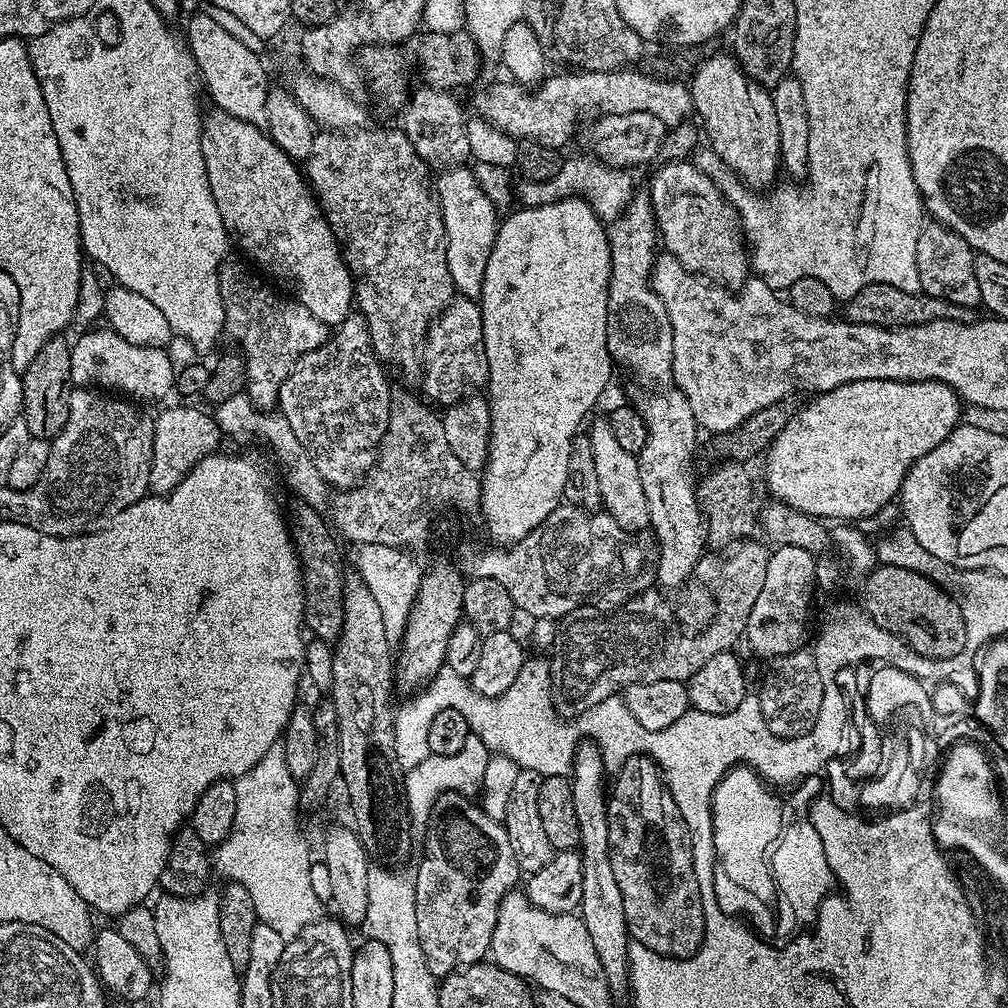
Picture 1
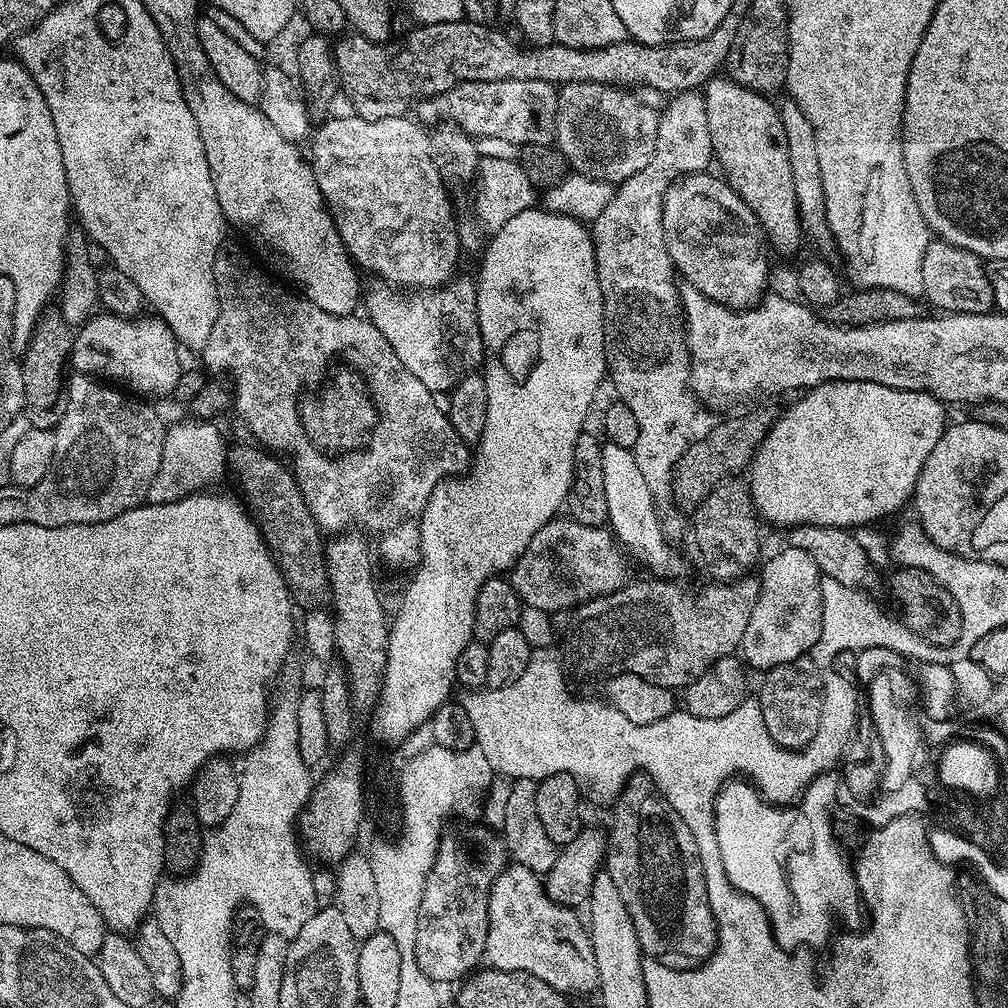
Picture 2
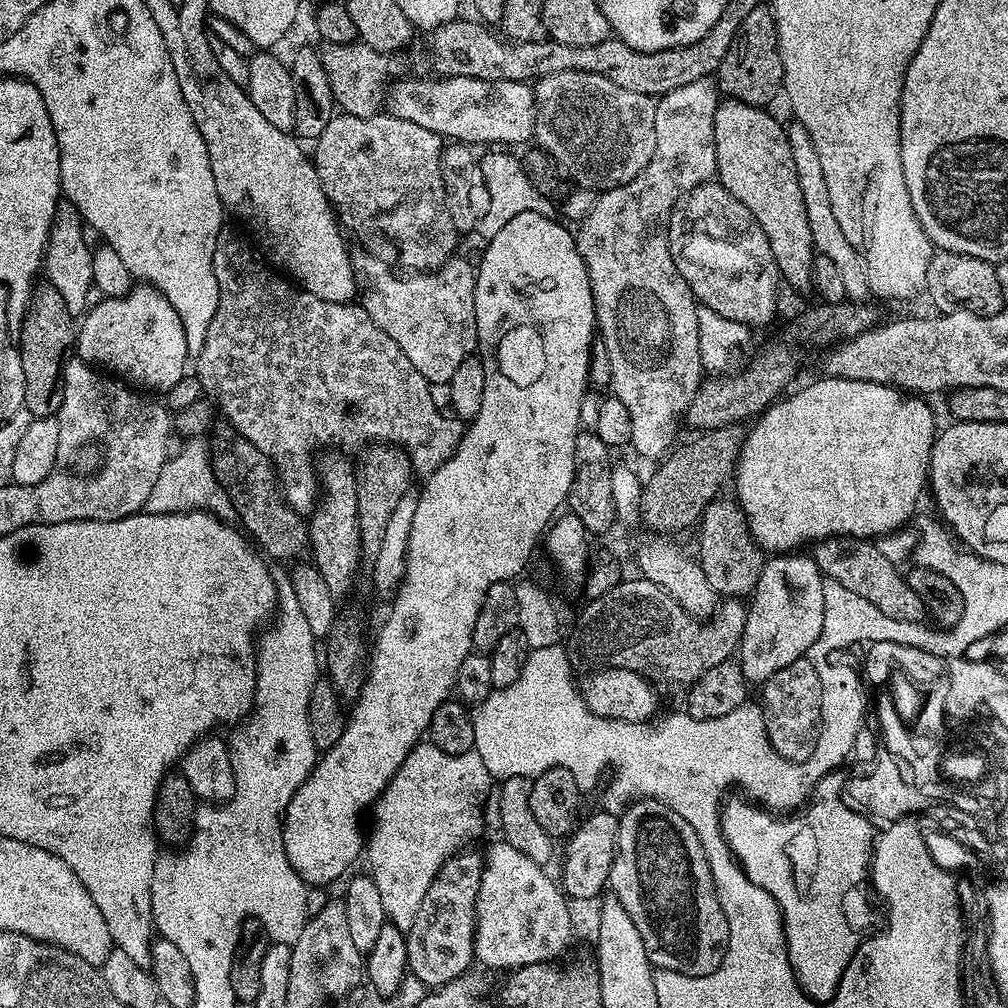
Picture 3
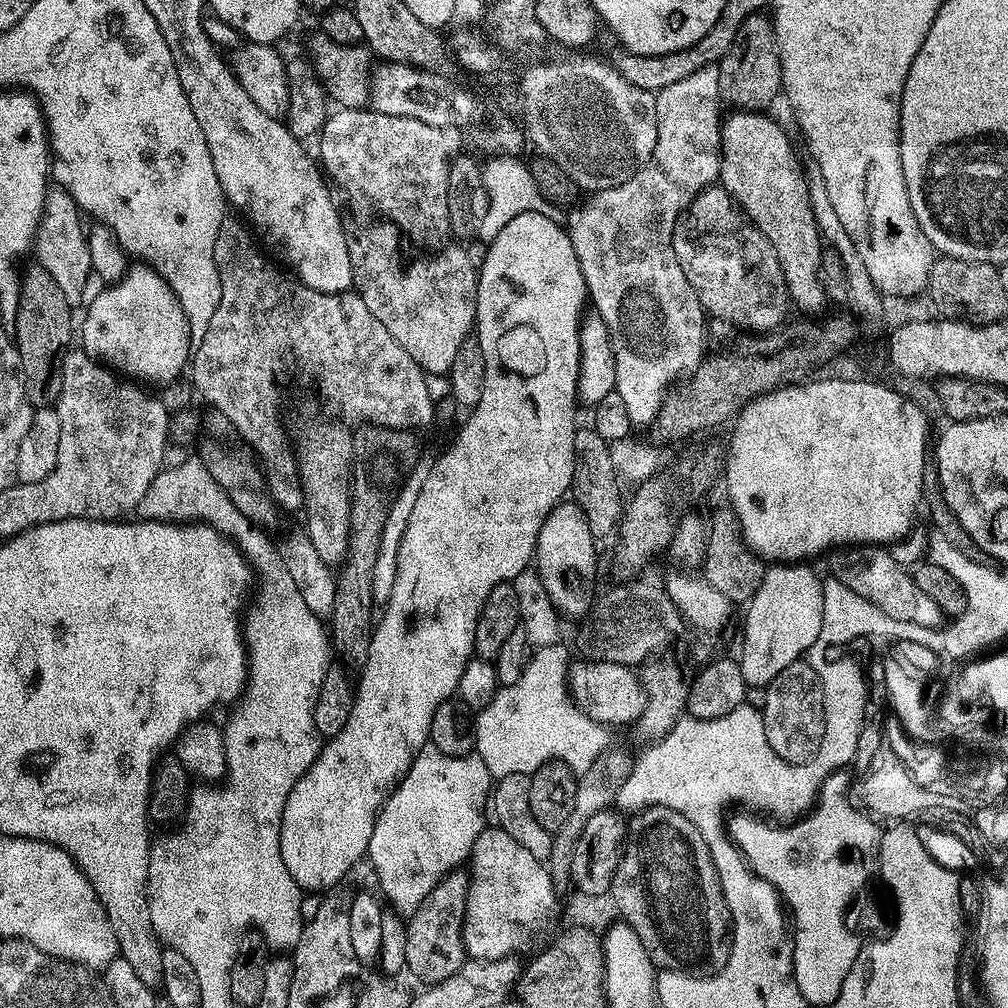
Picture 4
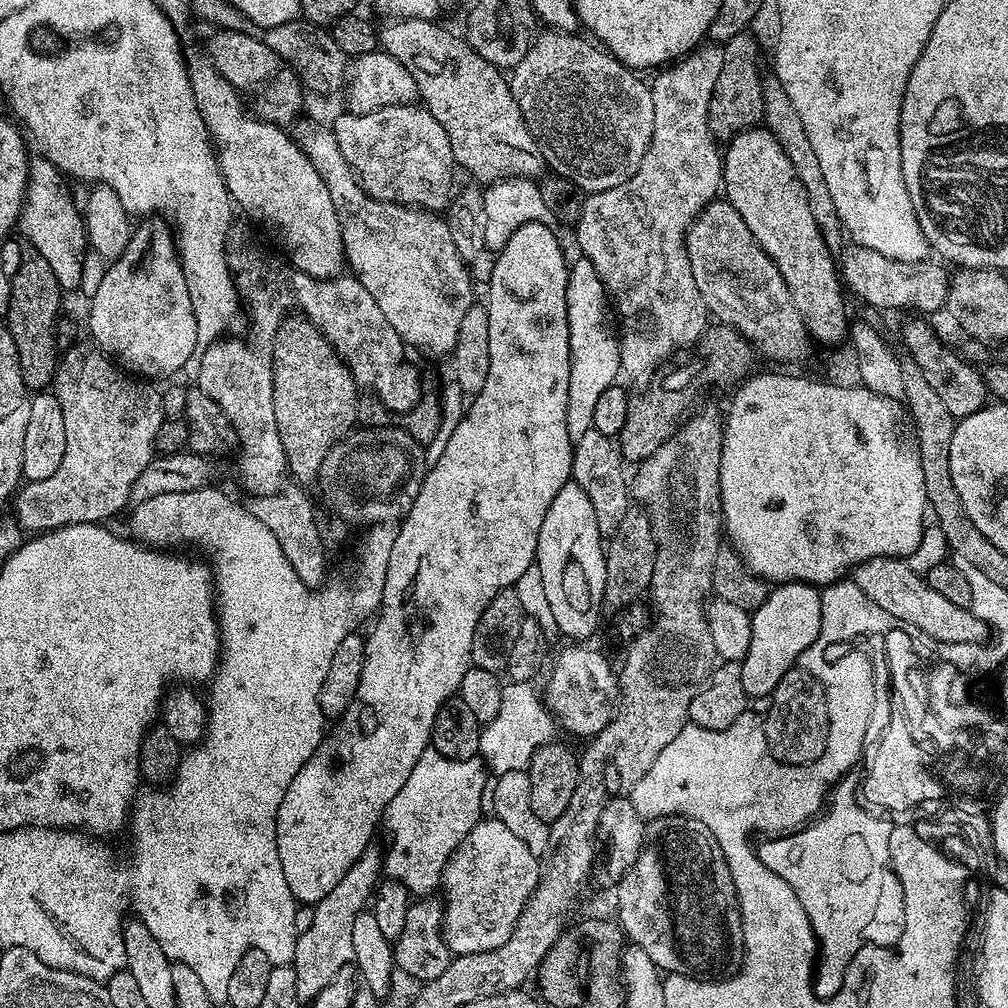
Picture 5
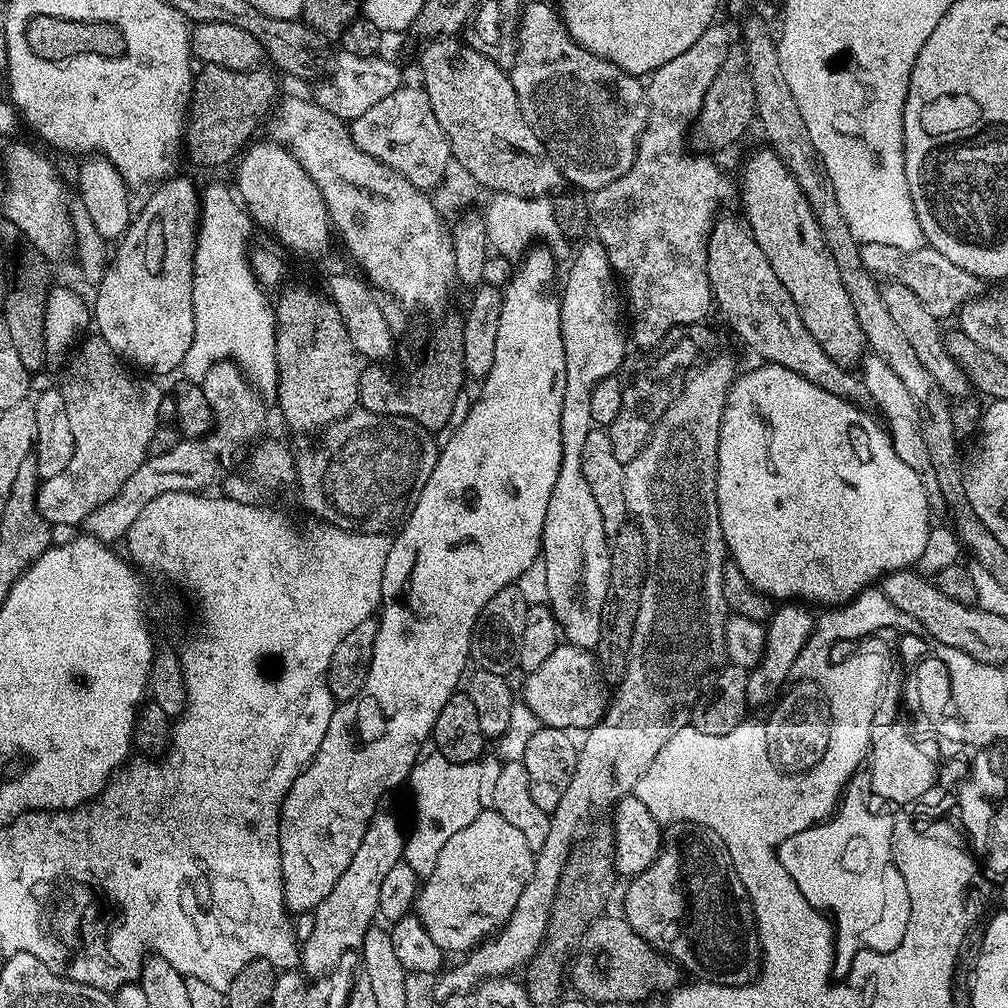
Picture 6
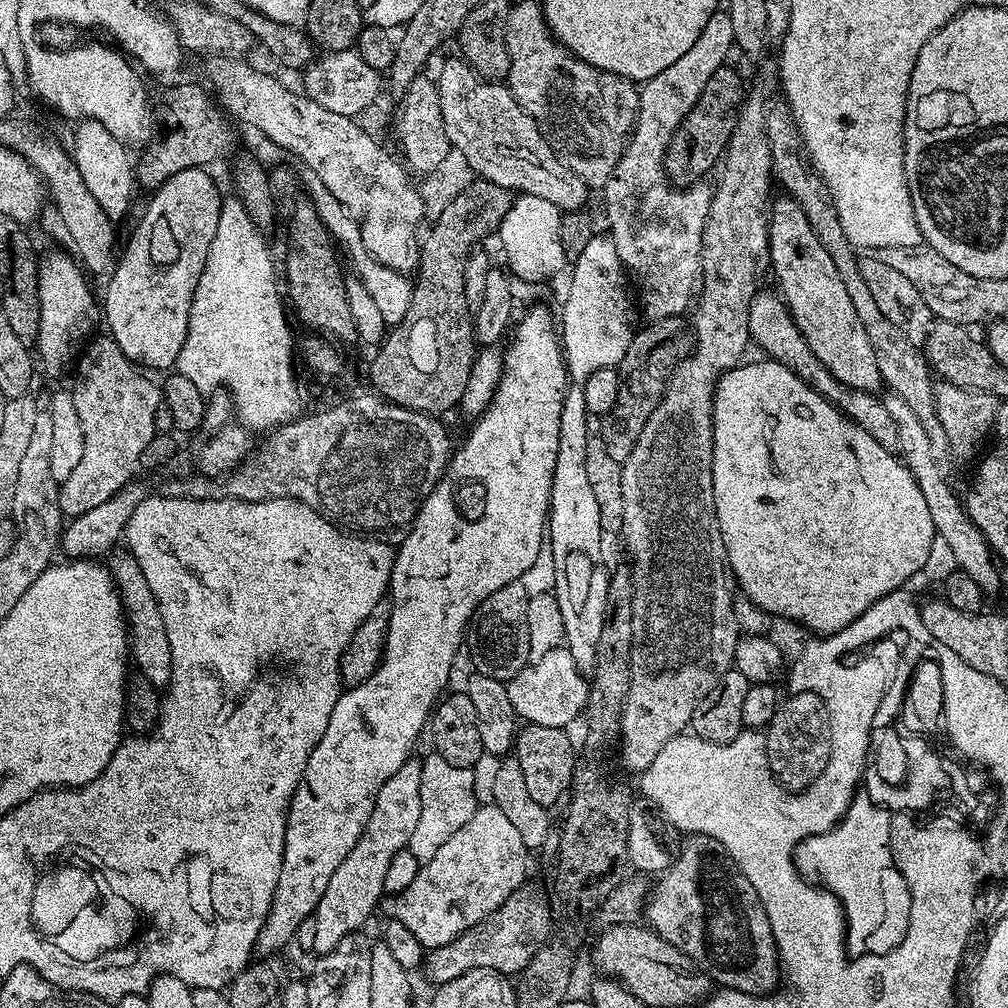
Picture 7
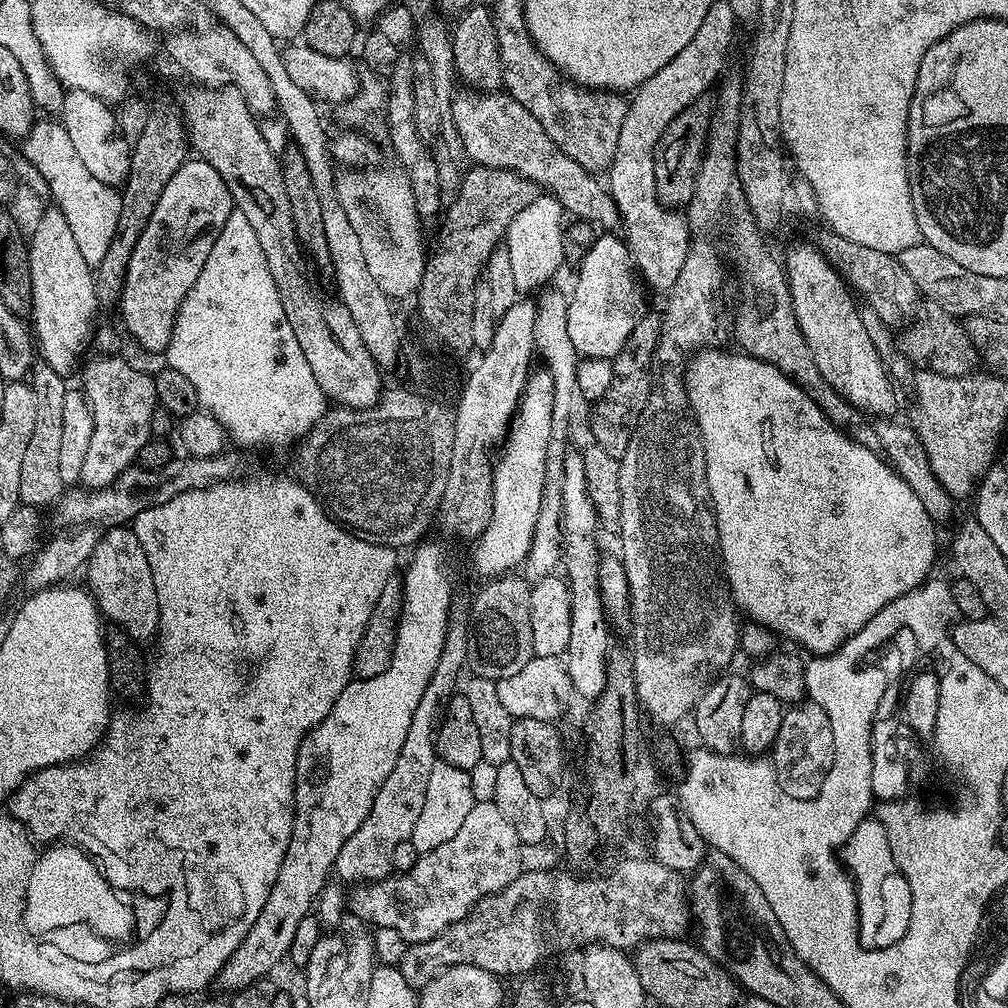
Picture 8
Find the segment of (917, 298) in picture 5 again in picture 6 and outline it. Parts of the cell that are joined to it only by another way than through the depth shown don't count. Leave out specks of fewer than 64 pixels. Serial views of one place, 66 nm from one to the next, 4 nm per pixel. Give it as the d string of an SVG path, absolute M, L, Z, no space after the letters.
M870 242L860 244L860 258L865 271L873 278L881 276L881 281L895 282L914 290L914 294L918 294L918 302L922 302L922 306L926 306L926 310L930 310L930 314L937 318L955 317L960 307L982 288L980 277L962 270L962 266L954 266L946 254L930 246L907 252L898 250L898 246L882 246L882 242Z

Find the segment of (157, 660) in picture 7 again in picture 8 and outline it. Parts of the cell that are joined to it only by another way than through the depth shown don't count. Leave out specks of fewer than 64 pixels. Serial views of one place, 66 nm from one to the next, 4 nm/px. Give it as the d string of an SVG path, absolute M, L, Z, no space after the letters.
M112 526L101 535L98 546L94 546L94 552L88 558L87 572L86 587L97 600L101 613L109 621L114 620L131 640L144 646L151 636L153 639L159 633L160 611L158 590L154 590L154 574L150 570L150 562L146 562L142 542L138 542L131 527Z

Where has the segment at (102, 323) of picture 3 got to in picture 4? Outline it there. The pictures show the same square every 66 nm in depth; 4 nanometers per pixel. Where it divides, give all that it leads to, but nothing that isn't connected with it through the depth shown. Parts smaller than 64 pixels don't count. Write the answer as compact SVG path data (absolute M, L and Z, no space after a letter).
M133 263L119 280L97 291L94 302L87 305L85 312L88 313L84 316L84 325L81 328L79 325L78 336L84 339L83 351L99 360L101 364L133 381L163 386L171 380L181 379L183 372L180 371L183 368L185 371L189 367L190 353L194 348L192 331L188 328L188 319L182 310L180 300L167 281L152 264L136 263Z

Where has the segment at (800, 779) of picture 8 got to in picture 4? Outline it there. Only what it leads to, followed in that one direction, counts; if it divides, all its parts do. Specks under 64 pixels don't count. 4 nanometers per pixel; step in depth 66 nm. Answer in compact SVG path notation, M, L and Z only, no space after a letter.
M798 659L789 664L765 687L764 694L761 716L774 754L792 764L811 763L825 734L824 687L811 663Z

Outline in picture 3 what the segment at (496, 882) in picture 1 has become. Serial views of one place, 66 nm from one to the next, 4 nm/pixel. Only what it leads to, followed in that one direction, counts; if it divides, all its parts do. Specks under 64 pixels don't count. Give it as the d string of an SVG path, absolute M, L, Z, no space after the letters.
M461 850L444 863L430 890L426 890L422 906L418 906L414 926L406 934L407 971L432 990L463 976L474 964L476 899L484 857L479 851L468 851L472 850Z

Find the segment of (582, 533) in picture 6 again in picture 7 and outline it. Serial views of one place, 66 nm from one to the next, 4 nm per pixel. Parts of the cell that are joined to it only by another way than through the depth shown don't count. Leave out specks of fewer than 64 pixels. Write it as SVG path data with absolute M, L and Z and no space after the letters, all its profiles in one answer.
M594 234L571 268L572 276L560 321L560 341L569 381L573 385L565 393L562 414L559 415L558 453L552 471L552 492L548 496L546 548L552 551L552 580L556 583L554 595L558 610L562 612L564 644L580 671L588 674L595 668L598 658L598 638L602 634L606 614L610 568L604 565L598 501L594 499L590 481L586 479L590 417L585 410L582 385L594 372L620 364L636 333L636 308L628 292L626 269L609 235Z

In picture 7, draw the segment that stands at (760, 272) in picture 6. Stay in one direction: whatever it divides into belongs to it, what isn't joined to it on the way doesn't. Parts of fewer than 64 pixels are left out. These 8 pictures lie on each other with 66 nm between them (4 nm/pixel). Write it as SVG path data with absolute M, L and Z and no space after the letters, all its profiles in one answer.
M757 291L755 298L752 299L748 311L748 335L751 343L755 347L757 344L767 359L776 360L790 369L800 380L805 380L815 392L822 394L841 412L845 412L855 424L862 426L862 430L866 430L884 448L895 449L899 442L898 426L895 425L889 410L886 410L883 399L875 392L851 388L838 378L834 378L834 374L830 374L830 370L822 366L818 358L814 358L814 350L810 350L806 338L802 338L802 330L798 330L798 326L792 321L783 299L775 291L772 292Z

